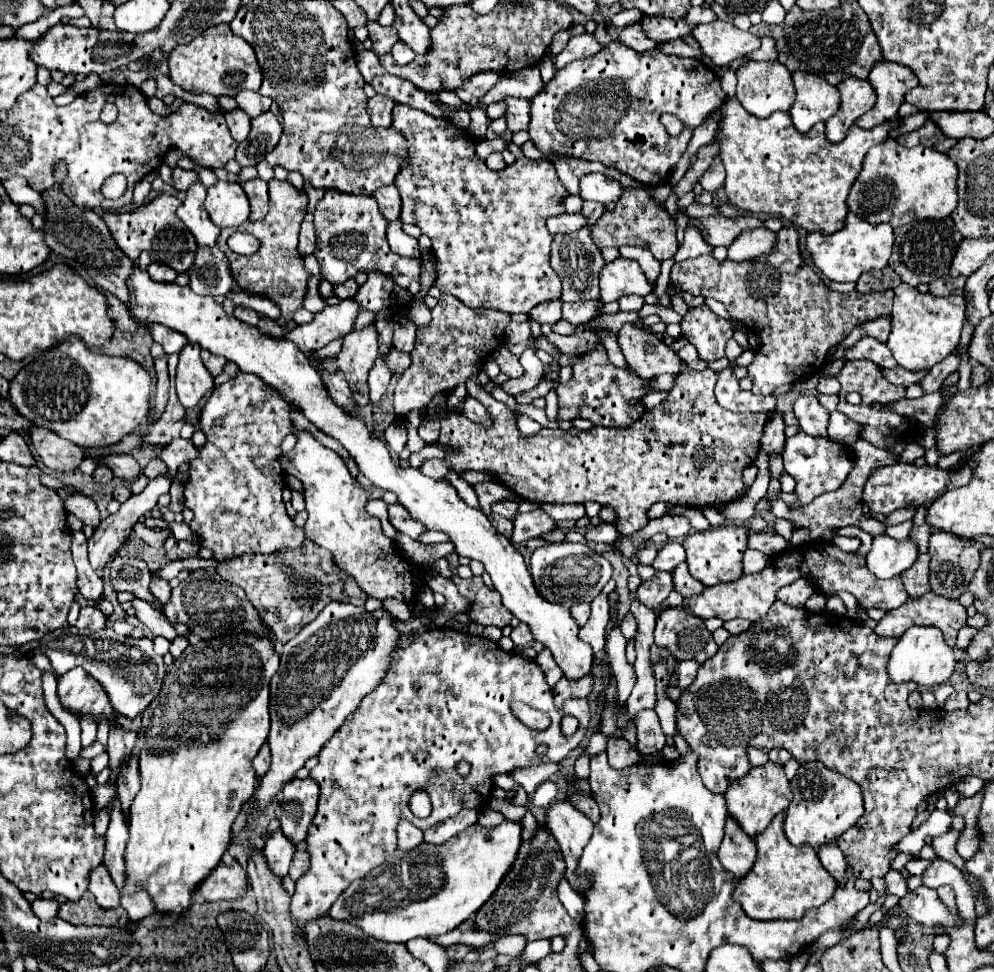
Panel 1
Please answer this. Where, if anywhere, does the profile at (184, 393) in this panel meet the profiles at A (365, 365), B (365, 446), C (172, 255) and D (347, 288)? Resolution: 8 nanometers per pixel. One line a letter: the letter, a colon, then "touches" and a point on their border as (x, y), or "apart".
A: apart
B: touches (197, 344)
C: apart
D: apart

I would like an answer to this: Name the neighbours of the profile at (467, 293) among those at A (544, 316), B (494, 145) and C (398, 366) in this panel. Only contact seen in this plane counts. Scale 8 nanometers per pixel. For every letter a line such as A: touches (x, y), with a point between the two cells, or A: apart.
A: touches (542, 302)
B: touches (477, 154)
C: apart

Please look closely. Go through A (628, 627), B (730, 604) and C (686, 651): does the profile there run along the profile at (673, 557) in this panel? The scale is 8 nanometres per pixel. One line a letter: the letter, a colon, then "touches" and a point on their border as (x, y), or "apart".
A: apart
B: apart
C: apart

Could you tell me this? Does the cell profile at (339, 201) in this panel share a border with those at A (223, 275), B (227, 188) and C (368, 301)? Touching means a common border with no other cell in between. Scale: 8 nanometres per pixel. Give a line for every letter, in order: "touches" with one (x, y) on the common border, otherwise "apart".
A: apart
B: apart
C: touches (383, 273)

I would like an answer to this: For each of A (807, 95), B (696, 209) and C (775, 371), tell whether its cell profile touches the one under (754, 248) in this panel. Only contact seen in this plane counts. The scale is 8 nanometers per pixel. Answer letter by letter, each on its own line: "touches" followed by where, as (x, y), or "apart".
A: apart
B: apart
C: touches (756, 258)

